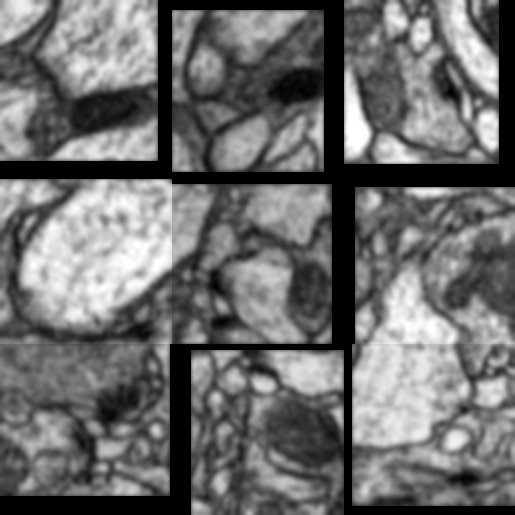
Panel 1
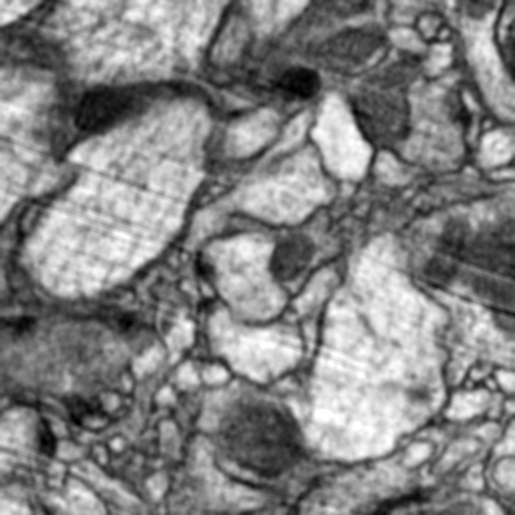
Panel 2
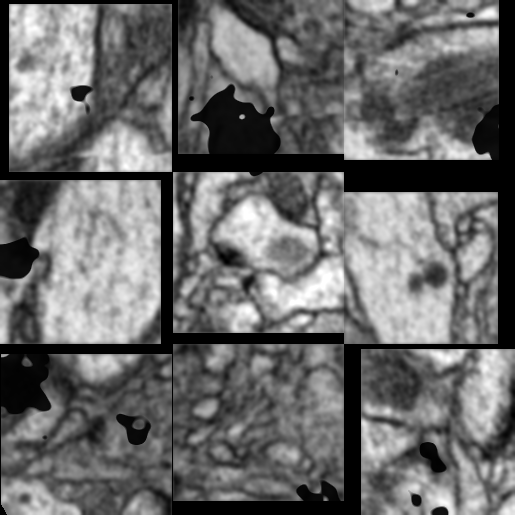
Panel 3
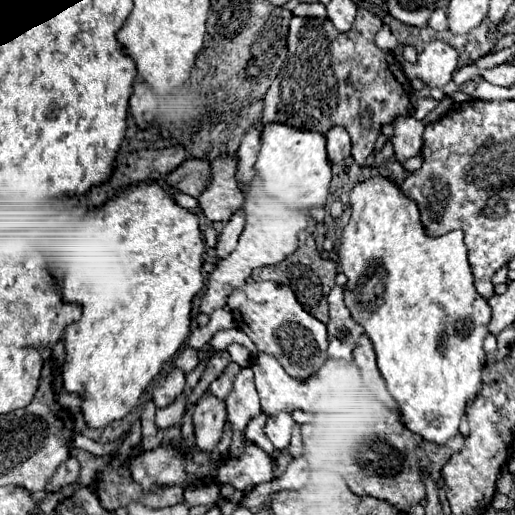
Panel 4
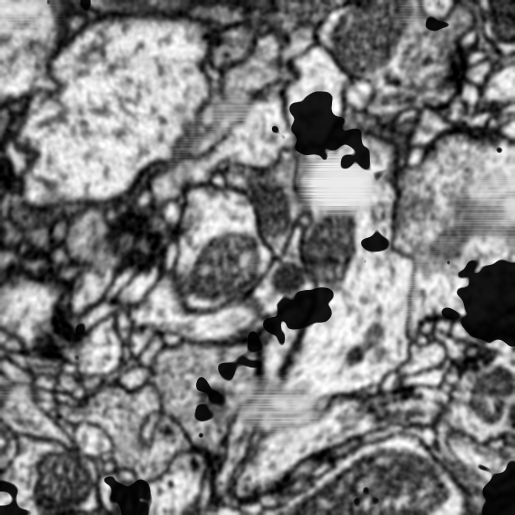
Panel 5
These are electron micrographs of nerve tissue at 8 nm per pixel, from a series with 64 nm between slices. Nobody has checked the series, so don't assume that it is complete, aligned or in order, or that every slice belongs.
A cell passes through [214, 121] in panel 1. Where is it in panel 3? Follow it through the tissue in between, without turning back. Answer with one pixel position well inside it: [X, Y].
[151, 90]

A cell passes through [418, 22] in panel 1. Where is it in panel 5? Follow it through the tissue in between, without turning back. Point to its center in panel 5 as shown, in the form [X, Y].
[437, 1]

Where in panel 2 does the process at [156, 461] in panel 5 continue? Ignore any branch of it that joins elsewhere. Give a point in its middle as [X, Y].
[199, 483]

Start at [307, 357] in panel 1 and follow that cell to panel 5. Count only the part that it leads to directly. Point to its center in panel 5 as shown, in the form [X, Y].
[228, 325]

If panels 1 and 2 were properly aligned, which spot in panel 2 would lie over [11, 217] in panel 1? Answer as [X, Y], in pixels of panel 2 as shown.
[13, 206]

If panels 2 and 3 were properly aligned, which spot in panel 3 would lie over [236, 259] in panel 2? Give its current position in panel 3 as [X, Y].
[249, 229]

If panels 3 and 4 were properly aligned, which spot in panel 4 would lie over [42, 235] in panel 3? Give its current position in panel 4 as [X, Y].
[74, 288]

